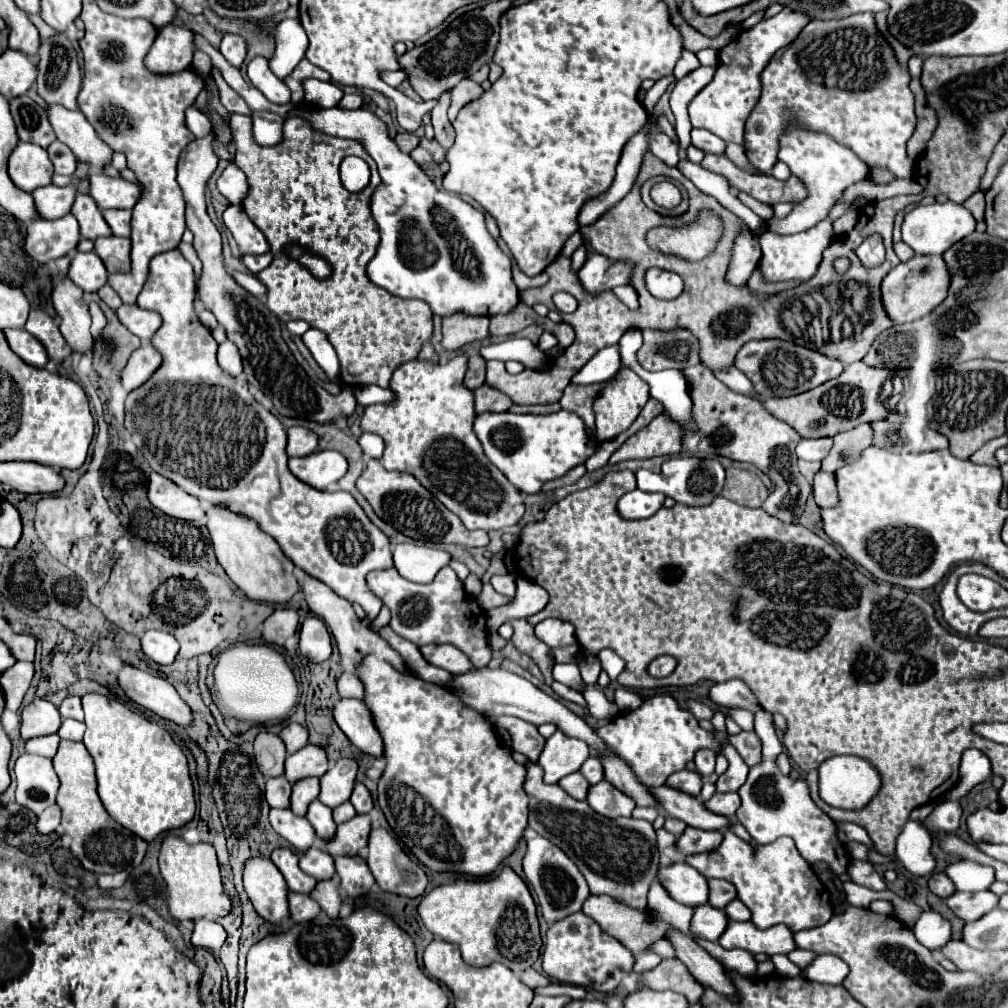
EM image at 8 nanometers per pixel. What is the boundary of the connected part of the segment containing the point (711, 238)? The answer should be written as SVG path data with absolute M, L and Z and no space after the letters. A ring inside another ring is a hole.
M702 210L698 222L678 228L652 228L647 234L647 241L653 250L674 254L685 260L700 260L716 246L720 234L722 224L718 216L710 210Z

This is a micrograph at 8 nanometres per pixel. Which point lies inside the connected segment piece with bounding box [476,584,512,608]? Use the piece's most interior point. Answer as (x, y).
(489, 598)

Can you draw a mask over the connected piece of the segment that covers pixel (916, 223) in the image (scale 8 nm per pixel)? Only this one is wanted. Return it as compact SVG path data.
M936 202L930 206L918 206L904 216L902 240L916 254L944 254L954 242L960 242L964 236L972 234L974 226L976 226L976 222L964 206L960 206L956 202L946 202L946 204Z

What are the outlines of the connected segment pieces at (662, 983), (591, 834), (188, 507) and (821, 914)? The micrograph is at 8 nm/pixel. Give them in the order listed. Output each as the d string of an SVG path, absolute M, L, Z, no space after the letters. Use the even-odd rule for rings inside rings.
M668 958L662 960L654 970L644 972L640 976L640 982L644 982L646 988L652 990L672 990L678 994L684 994L690 1004L700 1002L704 988L692 978L692 974L678 962L678 958Z
M528 764L526 768L528 774L524 788L530 798L528 826L536 834L560 846L568 858L576 862L590 886L590 894L610 896L616 902L646 912L646 896L658 874L658 842L652 824L634 818L606 820L596 814L588 802L574 800L558 784L546 784L538 764Z
M152 472L148 480L148 500L154 508L170 517L188 522L204 520L204 524L207 523L207 516L200 502L156 472Z
M724 832L722 844L710 854L694 854L686 862L698 868L706 878L724 878L738 890L738 898L750 908L752 922L758 928L786 924L792 932L822 926L830 920L832 904L828 888L814 876L810 864L798 854L790 838L778 838L772 844L748 844L734 832Z

